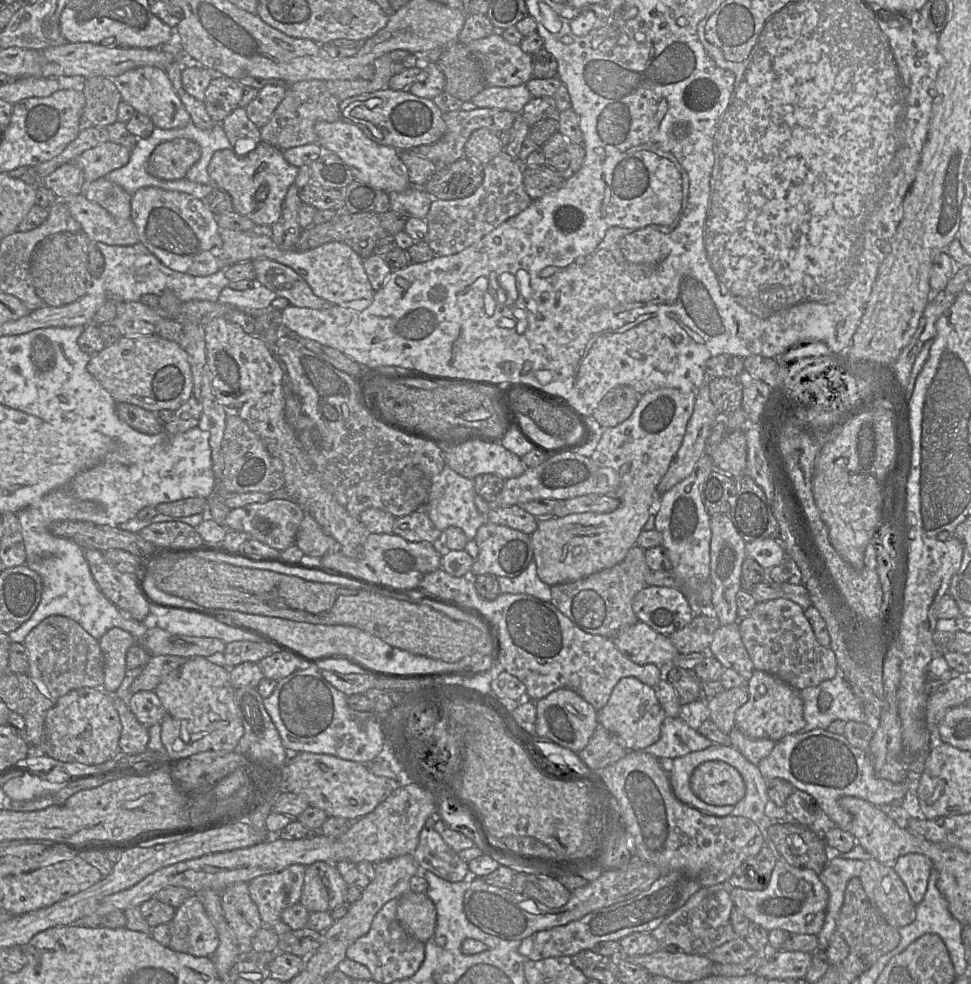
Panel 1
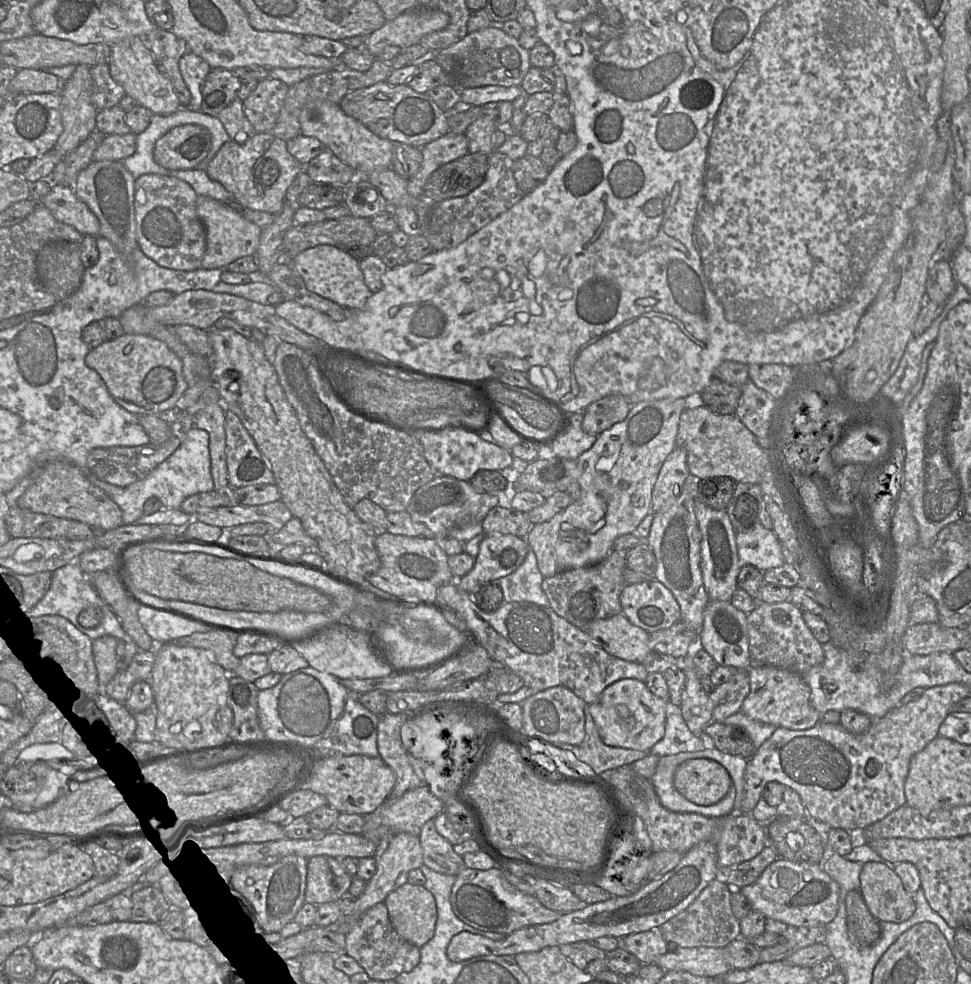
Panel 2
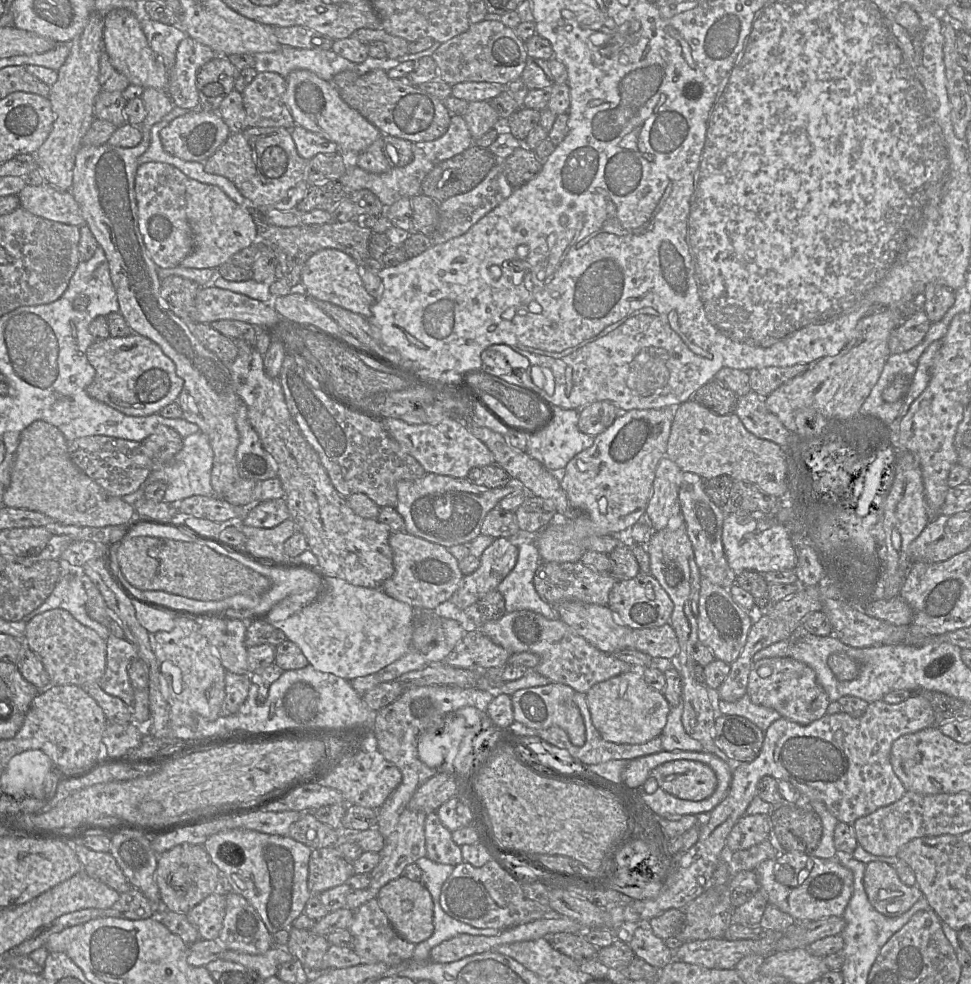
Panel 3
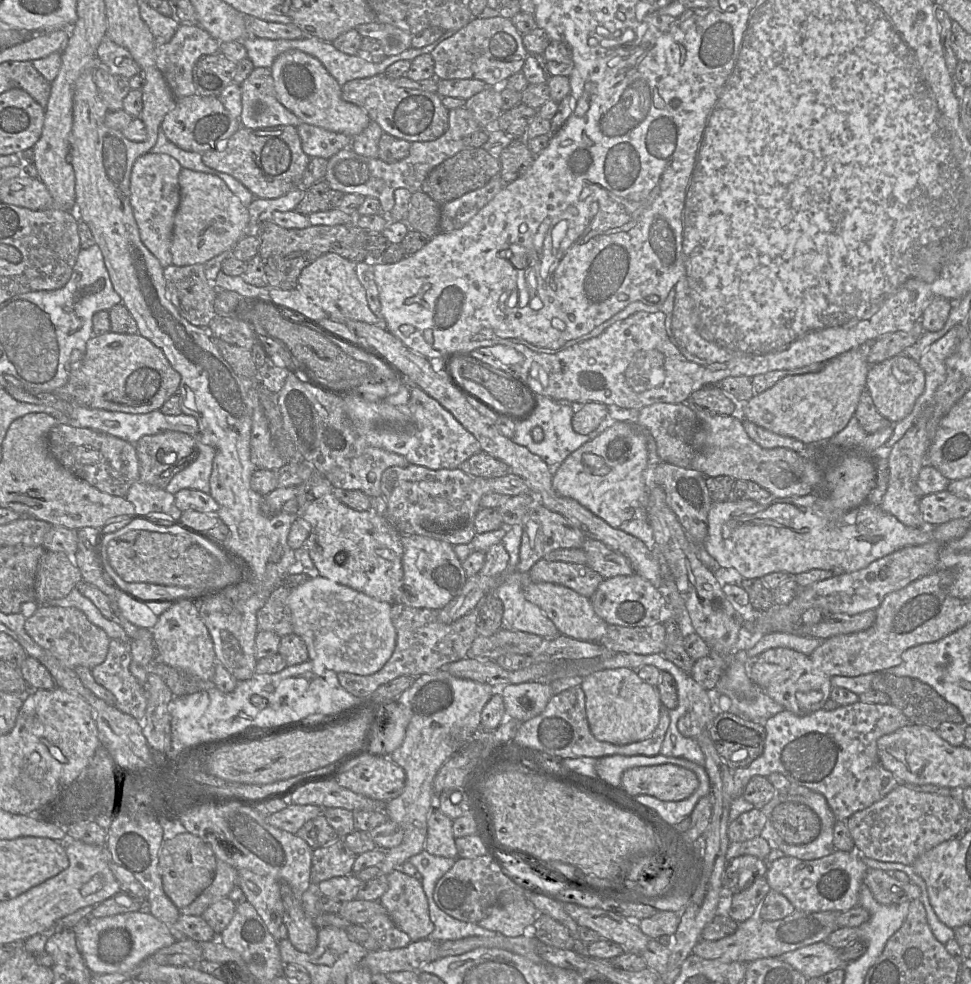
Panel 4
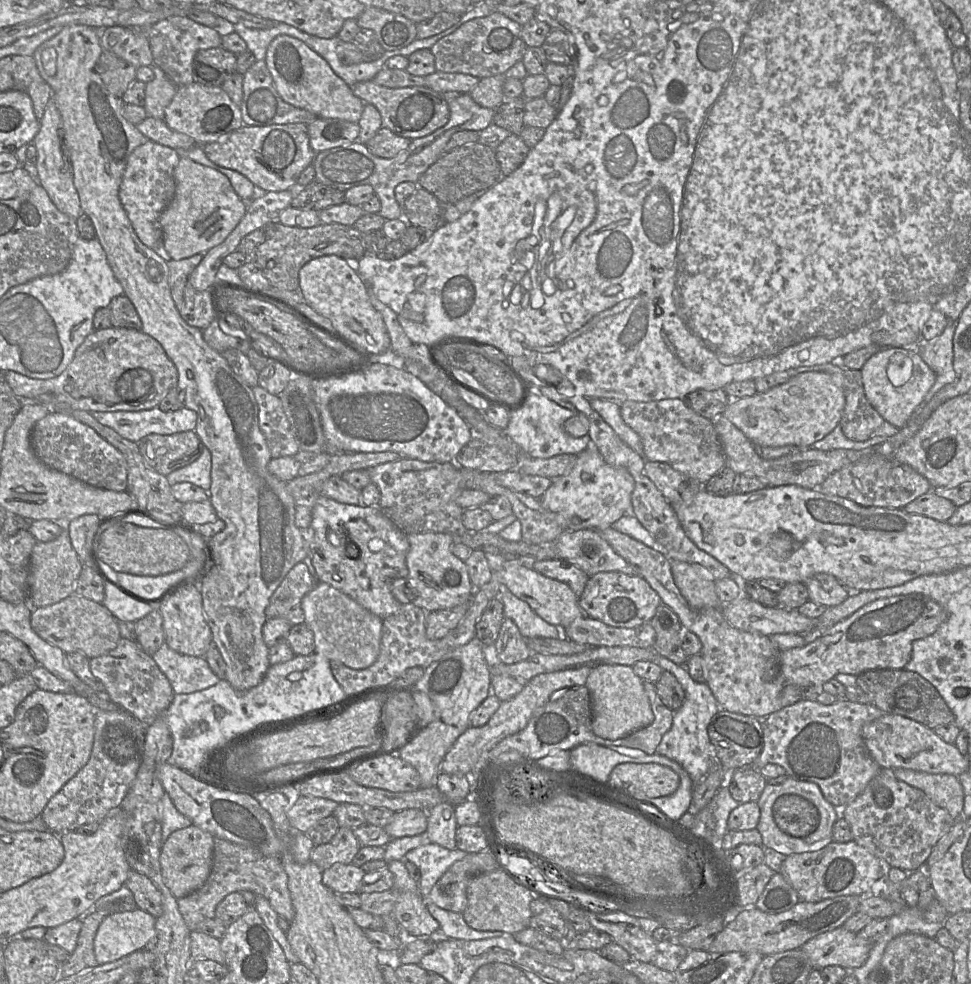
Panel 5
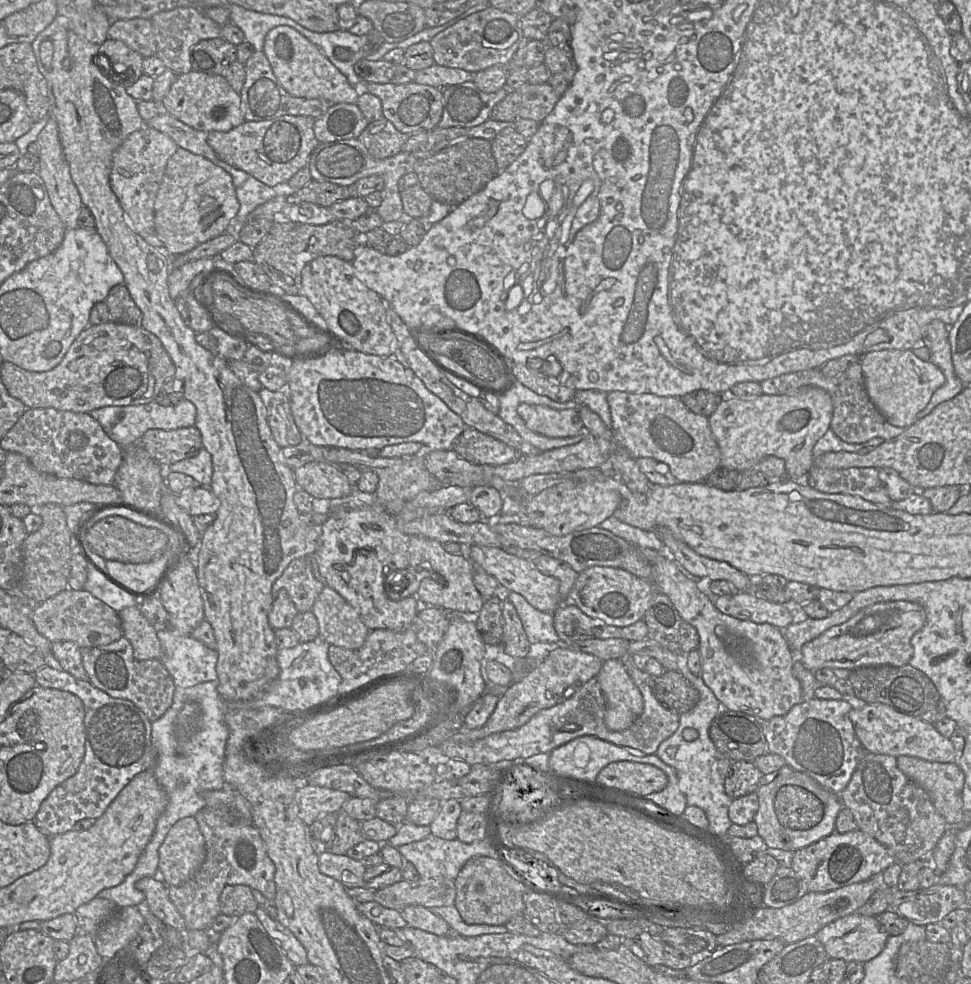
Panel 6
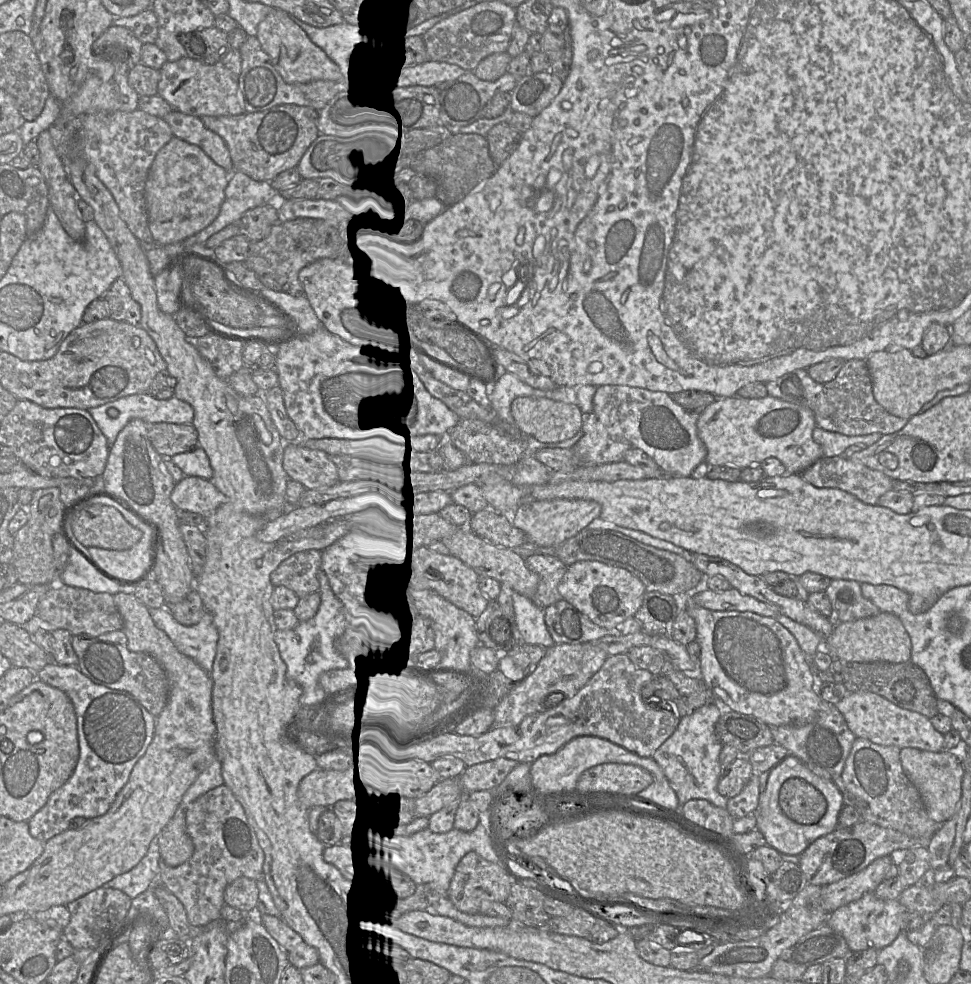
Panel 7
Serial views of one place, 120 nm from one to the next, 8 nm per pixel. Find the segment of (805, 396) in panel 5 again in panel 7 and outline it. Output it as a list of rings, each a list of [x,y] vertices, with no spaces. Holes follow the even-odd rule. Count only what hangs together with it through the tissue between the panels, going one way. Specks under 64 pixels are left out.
[[[769,394],[763,398],[716,398],[697,417],[698,434],[707,449],[705,462],[709,466],[726,465],[742,469],[775,457],[783,463],[787,474],[801,474],[823,457],[821,446],[812,437],[816,422],[808,407]]]

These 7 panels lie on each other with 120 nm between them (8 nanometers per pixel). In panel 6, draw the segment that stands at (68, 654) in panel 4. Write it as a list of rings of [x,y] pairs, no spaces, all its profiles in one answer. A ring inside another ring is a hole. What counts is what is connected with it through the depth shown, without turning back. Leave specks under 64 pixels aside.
[[[67,588],[33,605],[31,619],[39,633],[50,642],[71,641],[80,648],[105,646],[123,636],[119,613],[86,590]]]

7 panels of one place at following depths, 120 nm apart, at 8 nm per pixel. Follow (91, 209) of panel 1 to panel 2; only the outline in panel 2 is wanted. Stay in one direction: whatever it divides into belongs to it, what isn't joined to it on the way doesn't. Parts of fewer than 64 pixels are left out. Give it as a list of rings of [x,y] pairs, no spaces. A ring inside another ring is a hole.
[[[52,184],[40,203],[49,209],[56,220],[74,227],[82,235],[101,237],[98,218],[76,196],[73,188]]]

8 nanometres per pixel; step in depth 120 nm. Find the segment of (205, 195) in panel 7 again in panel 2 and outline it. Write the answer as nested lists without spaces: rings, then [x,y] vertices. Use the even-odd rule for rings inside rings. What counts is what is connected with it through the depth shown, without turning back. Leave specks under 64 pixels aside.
[[[198,196],[196,210],[206,229],[206,251],[201,268],[223,270],[241,257],[255,255],[262,228],[246,220],[229,205],[206,196]]]

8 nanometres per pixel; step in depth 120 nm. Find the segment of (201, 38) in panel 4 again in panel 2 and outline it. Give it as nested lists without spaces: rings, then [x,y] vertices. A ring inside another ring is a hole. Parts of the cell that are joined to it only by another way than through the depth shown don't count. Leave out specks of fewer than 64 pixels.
[[[188,51],[179,60],[179,70],[190,91],[191,100],[186,107],[193,111],[201,109],[201,86],[212,68],[201,57]]]

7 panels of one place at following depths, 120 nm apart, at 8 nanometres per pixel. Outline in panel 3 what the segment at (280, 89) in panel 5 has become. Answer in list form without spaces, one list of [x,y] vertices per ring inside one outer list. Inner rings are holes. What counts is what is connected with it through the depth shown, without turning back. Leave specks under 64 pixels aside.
[[[296,70],[286,77],[286,83],[286,103],[295,125],[335,142],[338,153],[348,159],[364,152],[374,141],[383,136],[377,127],[341,98],[339,89],[330,81],[323,80],[308,70]]]

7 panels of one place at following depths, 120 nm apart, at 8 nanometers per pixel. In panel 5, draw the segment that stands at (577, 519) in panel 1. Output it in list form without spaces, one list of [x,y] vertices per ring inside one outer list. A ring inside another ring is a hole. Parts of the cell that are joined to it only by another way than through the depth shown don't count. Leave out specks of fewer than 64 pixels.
[[[592,446],[577,455],[569,473],[553,479],[549,488],[539,498],[541,506],[554,513],[564,531],[606,529],[632,508],[631,495],[634,480],[624,469],[607,464]]]

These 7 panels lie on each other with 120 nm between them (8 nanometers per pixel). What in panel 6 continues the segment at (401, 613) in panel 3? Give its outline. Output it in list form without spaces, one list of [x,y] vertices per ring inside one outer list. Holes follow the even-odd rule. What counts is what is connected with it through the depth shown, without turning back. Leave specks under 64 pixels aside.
[[[324,585],[311,611],[318,621],[319,636],[329,645],[358,649],[370,632],[357,611],[327,585]]]

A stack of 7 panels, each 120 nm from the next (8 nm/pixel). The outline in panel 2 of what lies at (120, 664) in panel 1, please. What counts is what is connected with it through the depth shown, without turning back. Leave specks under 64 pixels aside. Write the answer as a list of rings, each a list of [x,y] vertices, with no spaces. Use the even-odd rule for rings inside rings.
[[[103,636],[93,642],[93,654],[101,684],[105,686],[119,671],[119,657],[117,655],[118,639],[113,636]]]

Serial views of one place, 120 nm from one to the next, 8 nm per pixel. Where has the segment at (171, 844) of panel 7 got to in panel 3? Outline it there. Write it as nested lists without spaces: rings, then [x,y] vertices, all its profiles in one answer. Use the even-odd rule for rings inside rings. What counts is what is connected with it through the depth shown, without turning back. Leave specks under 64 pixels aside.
[[[185,843],[158,856],[155,880],[159,888],[162,908],[186,914],[219,888],[222,874],[203,845]]]

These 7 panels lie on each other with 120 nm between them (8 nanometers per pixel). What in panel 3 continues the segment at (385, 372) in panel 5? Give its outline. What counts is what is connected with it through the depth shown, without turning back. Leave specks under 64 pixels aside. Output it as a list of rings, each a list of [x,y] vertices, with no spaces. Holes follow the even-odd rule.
[[[381,418],[385,430],[413,456],[427,473],[467,478],[472,468],[495,463],[492,452],[475,437],[459,418],[444,419],[439,424],[409,424],[397,418]]]

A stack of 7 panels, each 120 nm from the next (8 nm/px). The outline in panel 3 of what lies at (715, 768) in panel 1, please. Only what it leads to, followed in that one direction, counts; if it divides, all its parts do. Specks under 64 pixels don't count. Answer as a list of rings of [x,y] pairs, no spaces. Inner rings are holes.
[[[674,760],[655,767],[650,772],[665,792],[689,801],[710,797],[717,787],[715,772],[706,764],[691,760]]]

